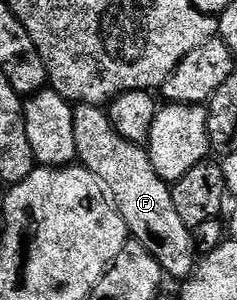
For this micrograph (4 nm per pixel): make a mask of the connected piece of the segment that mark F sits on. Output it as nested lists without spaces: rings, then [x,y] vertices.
[[[78,104],[74,108],[73,118],[75,119],[77,161],[95,175],[99,175],[99,179],[103,179],[110,197],[113,198],[114,205],[123,215],[125,226],[129,229],[129,237],[134,241],[143,243],[143,247],[147,247],[147,251],[151,251],[151,255],[155,255],[155,259],[166,278],[189,278],[193,270],[197,268],[199,260],[199,254],[193,245],[193,230],[186,227],[183,218],[179,216],[179,211],[175,211],[175,199],[170,182],[162,179],[155,171],[149,158],[148,148],[135,143],[127,143],[127,139],[123,139],[123,135],[119,135],[119,131],[115,131],[115,127],[111,127],[111,119],[104,108],[96,105]]]

